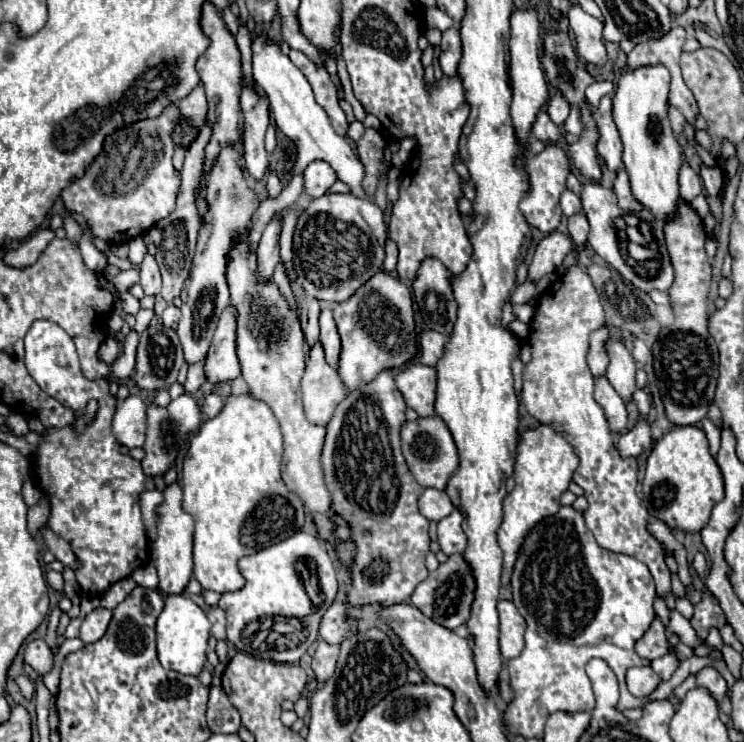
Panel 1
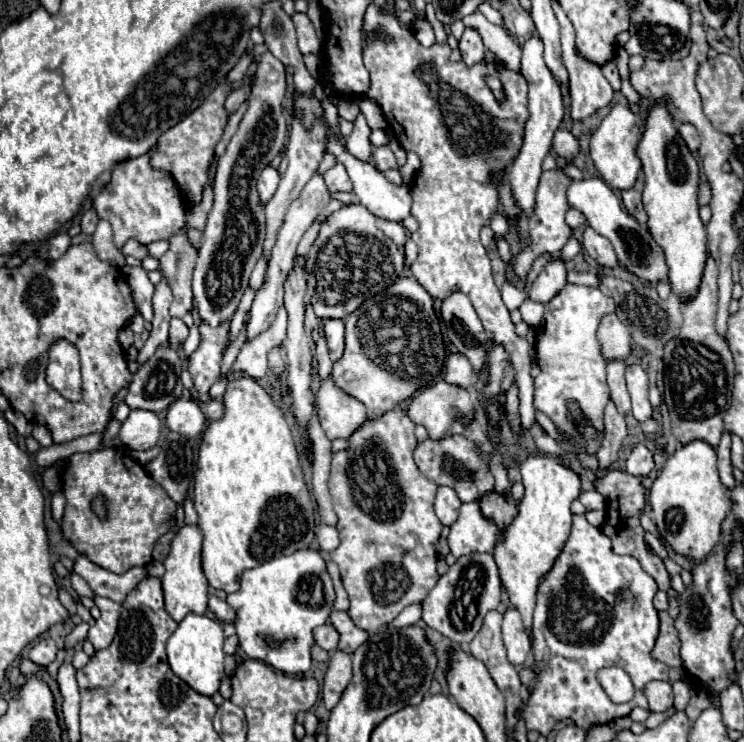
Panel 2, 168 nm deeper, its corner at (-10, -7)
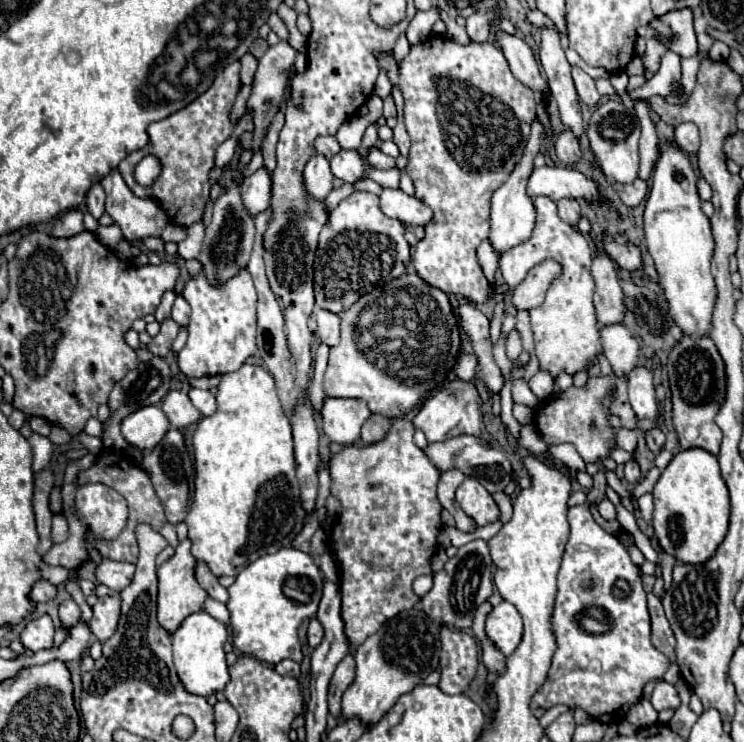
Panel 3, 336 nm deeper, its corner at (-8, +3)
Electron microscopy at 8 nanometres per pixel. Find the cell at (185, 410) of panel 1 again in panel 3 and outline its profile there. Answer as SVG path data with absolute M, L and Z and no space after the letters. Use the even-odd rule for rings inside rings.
M172 390L164 396L164 400L160 402L160 408L164 410L164 414L170 418L170 424L174 428L184 428L190 426L194 422L198 422L202 418L200 410L190 402L188 394L180 392L180 390Z

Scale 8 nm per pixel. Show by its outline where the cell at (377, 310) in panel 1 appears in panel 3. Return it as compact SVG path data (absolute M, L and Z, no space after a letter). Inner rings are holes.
M402 274L394 282L388 282L386 288L378 288L362 296L350 310L340 314L340 320L342 338L336 348L330 348L328 370L324 376L324 392L330 398L366 400L370 412L394 420L412 412L412 408L426 398L428 392L440 388L456 366L460 354L458 318L448 296L442 290L426 284L418 274Z

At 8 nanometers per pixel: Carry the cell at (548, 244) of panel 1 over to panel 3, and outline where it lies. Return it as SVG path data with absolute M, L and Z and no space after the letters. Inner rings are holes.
M546 260L538 266L534 266L524 282L514 288L512 292L512 304L516 310L532 310L538 308L544 302L544 294L550 286L550 282L560 274L560 266L554 260Z

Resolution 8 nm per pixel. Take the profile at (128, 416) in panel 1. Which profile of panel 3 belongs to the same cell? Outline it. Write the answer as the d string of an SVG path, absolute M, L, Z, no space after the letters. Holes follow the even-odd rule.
M146 406L122 420L122 436L140 450L152 450L168 432L170 420L160 406Z

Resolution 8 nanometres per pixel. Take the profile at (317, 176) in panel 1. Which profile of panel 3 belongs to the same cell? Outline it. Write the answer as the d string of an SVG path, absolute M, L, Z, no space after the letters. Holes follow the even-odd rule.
M342 150L332 160L332 174L342 182L358 182L364 176L364 162L356 150Z

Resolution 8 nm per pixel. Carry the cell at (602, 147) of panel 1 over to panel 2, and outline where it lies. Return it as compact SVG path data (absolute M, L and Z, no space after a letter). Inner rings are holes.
M616 104L610 114L602 120L598 130L592 134L590 140L590 156L600 172L600 176L616 190L628 190L634 186L640 174L640 160L636 156L636 140L640 138L640 128L636 124L636 116L628 106Z

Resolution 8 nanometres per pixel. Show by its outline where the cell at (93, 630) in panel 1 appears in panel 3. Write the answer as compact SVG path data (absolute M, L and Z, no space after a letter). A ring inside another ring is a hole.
M114 596L98 598L98 602L94 604L94 616L90 620L92 634L100 642L108 640L116 630L118 618L120 618L120 600L114 598Z

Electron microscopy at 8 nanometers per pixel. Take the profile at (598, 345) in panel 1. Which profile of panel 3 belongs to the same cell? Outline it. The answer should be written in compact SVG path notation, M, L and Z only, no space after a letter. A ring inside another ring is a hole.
M598 254L592 262L592 276L596 280L594 306L596 316L602 326L622 322L624 304L622 304L622 288L614 268L614 262L608 254Z

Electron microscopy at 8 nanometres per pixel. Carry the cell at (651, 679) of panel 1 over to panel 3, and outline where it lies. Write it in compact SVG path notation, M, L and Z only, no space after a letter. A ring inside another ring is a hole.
M660 680L656 684L656 688L654 688L654 692L652 692L650 702L652 702L654 710L658 710L658 712L666 710L666 708L676 710L680 706L680 696L678 696L678 692L676 692L676 688L672 684Z

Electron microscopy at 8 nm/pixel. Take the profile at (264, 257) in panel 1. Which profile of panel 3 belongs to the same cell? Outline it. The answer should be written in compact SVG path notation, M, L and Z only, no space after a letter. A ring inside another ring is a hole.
M314 154L304 170L304 186L312 198L324 200L328 192L332 190L332 172L330 172L330 162L322 154Z

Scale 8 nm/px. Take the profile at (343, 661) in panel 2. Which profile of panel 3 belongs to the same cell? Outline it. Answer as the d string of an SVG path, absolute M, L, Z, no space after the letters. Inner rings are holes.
M344 658L338 666L336 672L330 680L330 692L328 692L328 704L330 704L330 714L338 720L340 718L340 700L342 694L346 692L346 688L354 682L354 674L356 674L356 664L354 658Z

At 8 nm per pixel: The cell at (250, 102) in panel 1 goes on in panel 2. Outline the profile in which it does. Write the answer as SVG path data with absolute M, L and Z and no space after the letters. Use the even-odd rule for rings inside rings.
M268 164L268 168L264 168L264 172L262 172L260 178L258 178L258 194L260 194L262 204L266 204L266 202L272 198L272 194L276 192L278 182L280 182L278 170Z

